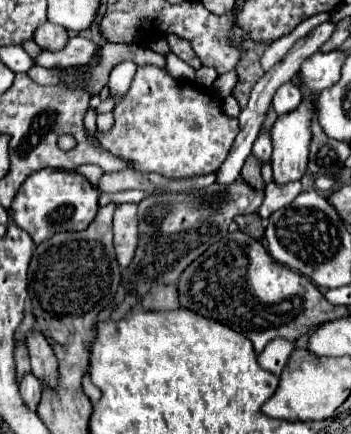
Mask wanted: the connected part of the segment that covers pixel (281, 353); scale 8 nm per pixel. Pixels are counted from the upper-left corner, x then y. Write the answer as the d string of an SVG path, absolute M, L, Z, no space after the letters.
M274 338L266 348L264 352L258 356L258 362L264 370L272 372L274 376L280 376L286 360L290 358L294 350L294 342L286 340L286 338Z

